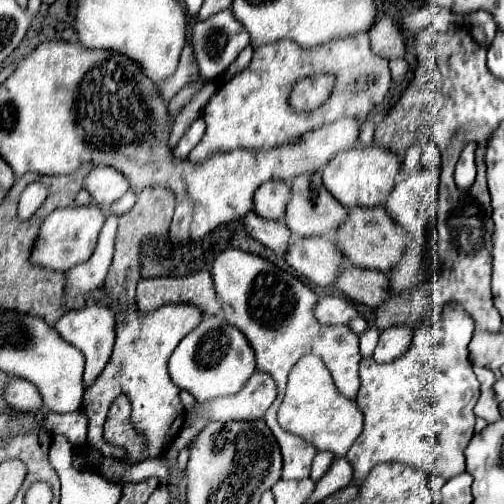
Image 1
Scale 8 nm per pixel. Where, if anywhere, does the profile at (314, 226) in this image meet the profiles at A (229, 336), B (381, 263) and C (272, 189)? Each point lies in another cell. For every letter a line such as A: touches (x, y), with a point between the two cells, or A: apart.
A: apart
B: touches (341, 223)
C: touches (288, 198)

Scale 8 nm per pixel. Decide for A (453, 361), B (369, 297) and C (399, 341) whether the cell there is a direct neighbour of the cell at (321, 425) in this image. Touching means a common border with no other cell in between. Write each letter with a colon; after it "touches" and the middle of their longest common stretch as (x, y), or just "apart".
A: touches (362, 426)
B: apart
C: apart

